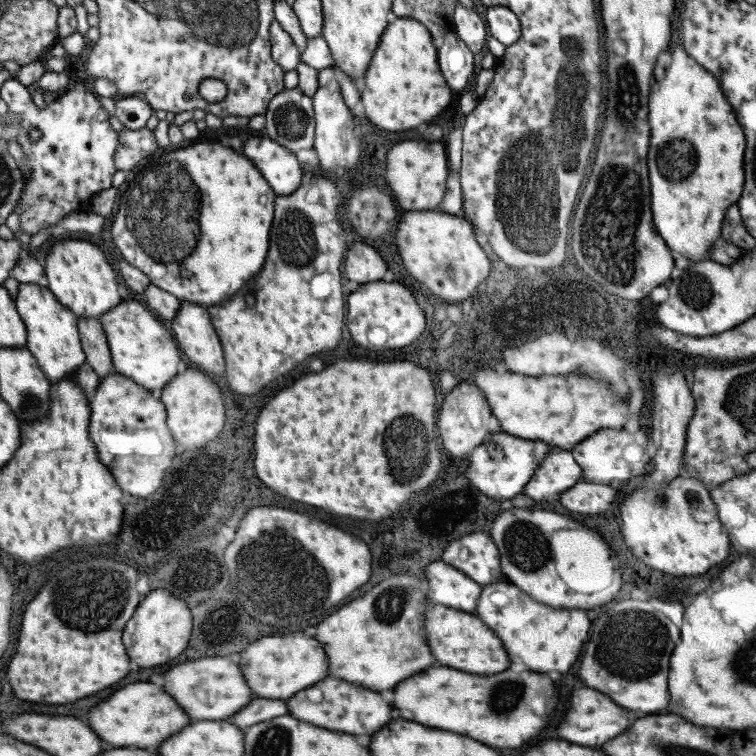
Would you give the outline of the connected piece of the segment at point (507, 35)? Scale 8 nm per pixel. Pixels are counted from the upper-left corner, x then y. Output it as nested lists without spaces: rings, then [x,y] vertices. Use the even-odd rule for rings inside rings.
[[[501,5],[486,8],[485,25],[488,36],[497,39],[503,47],[512,45],[520,35],[520,24],[514,12]]]

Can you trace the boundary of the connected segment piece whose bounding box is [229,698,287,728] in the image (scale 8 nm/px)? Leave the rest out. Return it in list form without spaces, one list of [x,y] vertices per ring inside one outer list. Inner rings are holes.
[[[255,698],[249,704],[246,704],[235,716],[231,716],[231,724],[235,724],[237,728],[247,728],[253,726],[257,722],[271,720],[275,716],[287,714],[287,708],[281,700],[265,700],[265,698]]]

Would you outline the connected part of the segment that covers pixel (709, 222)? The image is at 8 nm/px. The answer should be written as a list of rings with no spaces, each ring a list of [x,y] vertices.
[[[681,46],[668,50],[671,63],[663,79],[651,84],[649,90],[649,182],[651,182],[651,214],[653,226],[672,252],[697,262],[708,258],[708,252],[720,237],[725,210],[737,202],[743,188],[744,133],[735,112],[721,92],[718,80],[699,66]]]

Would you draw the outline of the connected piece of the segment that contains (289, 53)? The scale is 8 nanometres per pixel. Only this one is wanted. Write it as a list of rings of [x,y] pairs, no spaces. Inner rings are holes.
[[[273,19],[268,26],[268,39],[270,42],[270,57],[278,64],[283,72],[295,70],[300,63],[300,54],[285,30]]]

